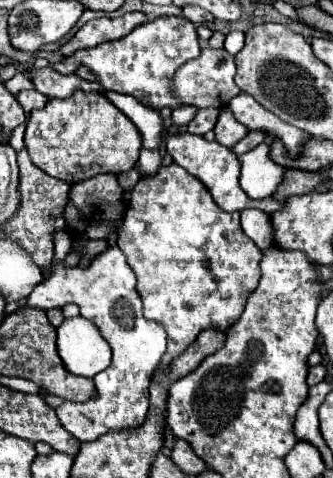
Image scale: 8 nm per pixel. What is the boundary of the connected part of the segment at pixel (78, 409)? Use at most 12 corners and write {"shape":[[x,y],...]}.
{"shape":[[118,246],[56,266],[26,306],[76,304],[112,348],[98,398],[56,414],[80,442],[144,424],[166,330]]}

